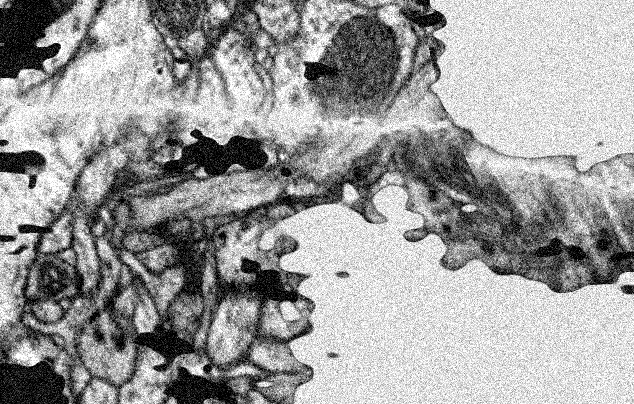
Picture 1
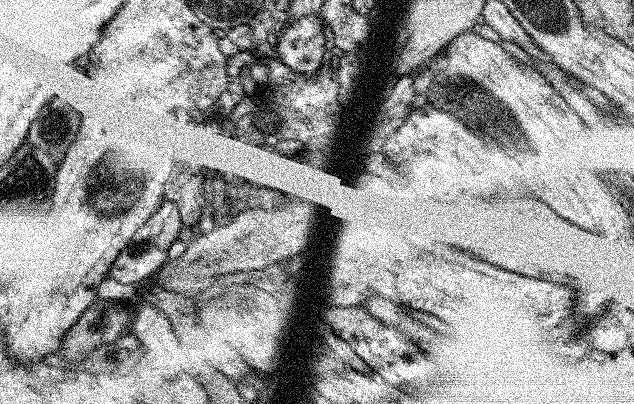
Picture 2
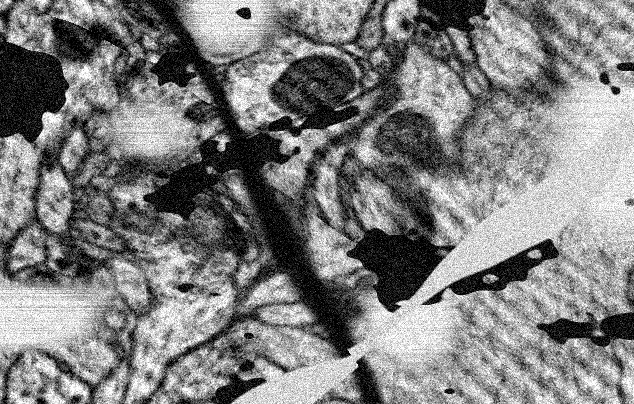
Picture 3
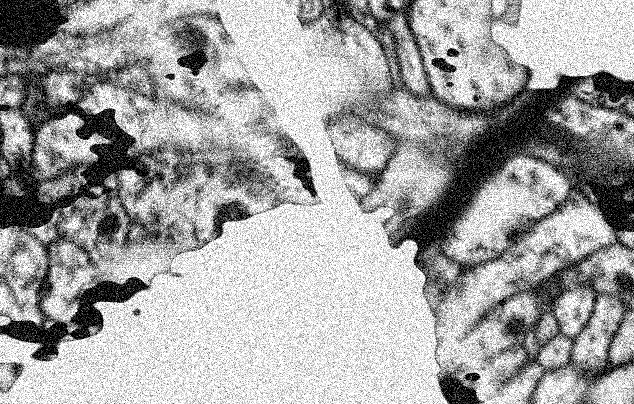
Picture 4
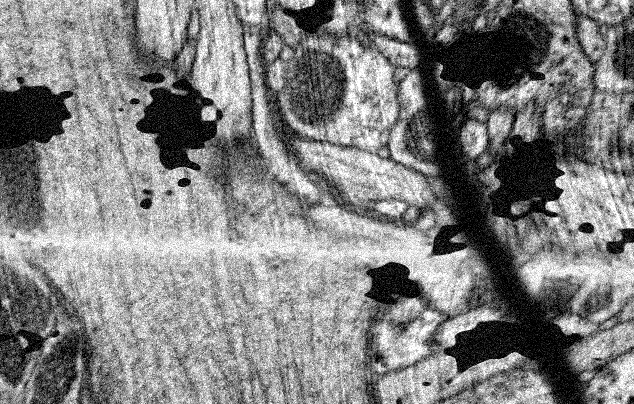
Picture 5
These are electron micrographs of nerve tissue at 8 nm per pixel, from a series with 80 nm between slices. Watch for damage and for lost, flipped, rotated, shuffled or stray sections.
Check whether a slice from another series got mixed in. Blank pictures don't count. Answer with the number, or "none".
4

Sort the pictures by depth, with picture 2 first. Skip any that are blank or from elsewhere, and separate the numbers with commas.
2, 1, 3, 5

